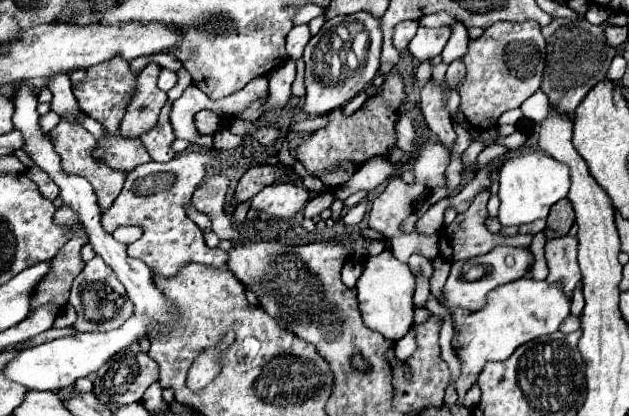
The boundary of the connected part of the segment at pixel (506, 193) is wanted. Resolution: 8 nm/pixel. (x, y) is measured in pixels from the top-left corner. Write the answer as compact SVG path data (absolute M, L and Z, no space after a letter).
M542 151L516 153L502 165L500 169L500 213L498 219L504 227L508 225L524 225L536 219L546 219L550 207L566 197L570 191L570 169L568 165L544 155Z

